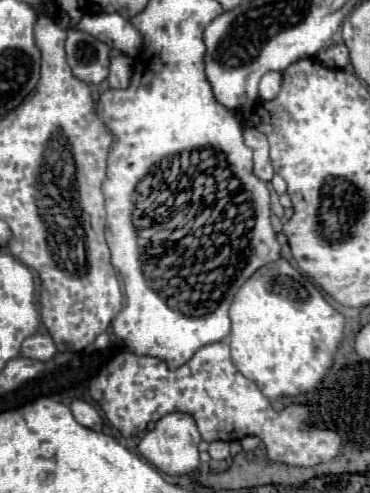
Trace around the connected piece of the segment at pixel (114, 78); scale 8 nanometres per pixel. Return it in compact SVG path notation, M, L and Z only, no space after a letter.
M117 55L111 59L111 67L109 67L109 87L113 89L125 89L129 85L131 79L131 57L129 55Z

